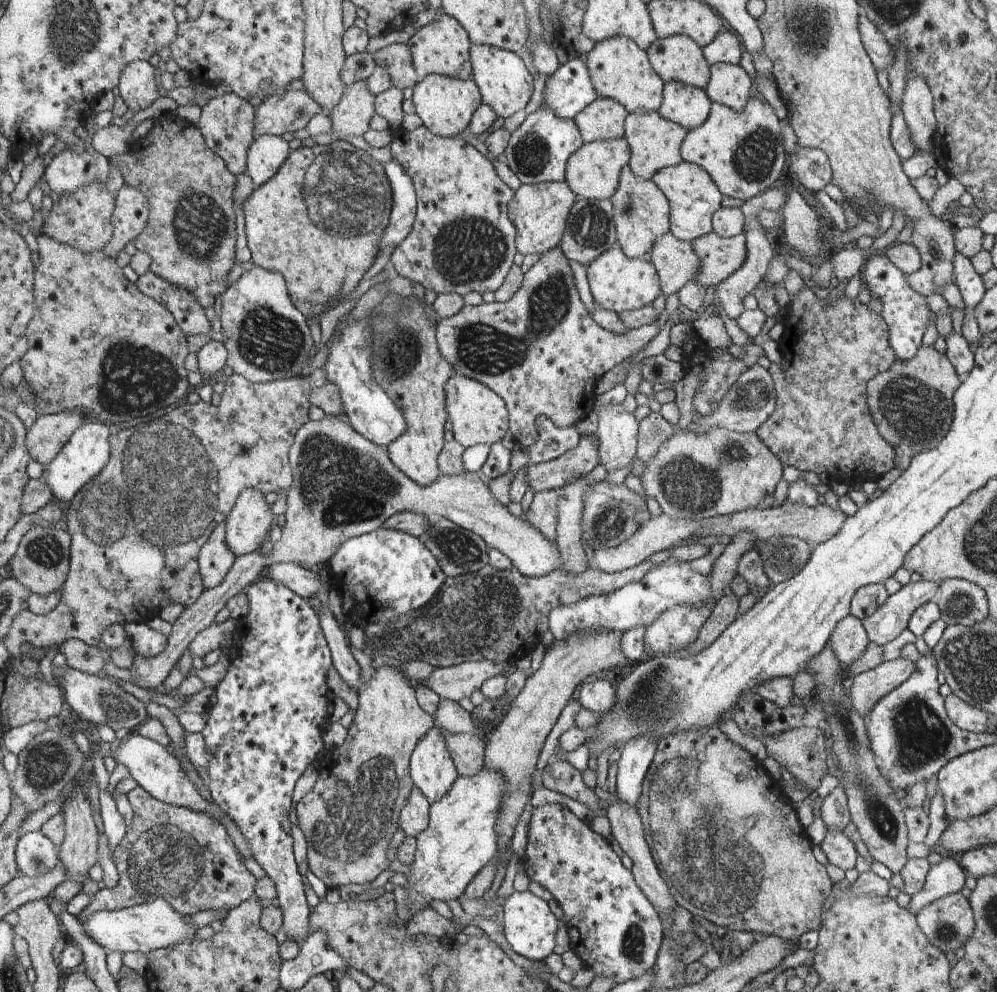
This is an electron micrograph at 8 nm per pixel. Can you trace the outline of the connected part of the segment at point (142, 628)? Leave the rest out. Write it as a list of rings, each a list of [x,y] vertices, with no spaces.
[[[125,622],[122,626],[127,632],[127,644],[135,655],[152,658],[165,649],[166,637],[157,630],[151,630],[145,623]]]

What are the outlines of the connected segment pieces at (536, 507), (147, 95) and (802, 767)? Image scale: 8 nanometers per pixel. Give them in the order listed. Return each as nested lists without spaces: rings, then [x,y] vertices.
[[[559,489],[535,493],[526,512],[526,522],[548,540],[555,540]]]
[[[139,59],[130,62],[122,70],[118,78],[118,95],[122,98],[126,108],[137,112],[147,108],[157,98],[155,88],[155,70],[147,64],[147,60]]]
[[[798,727],[791,730],[781,731],[775,738],[767,738],[765,752],[777,764],[783,766],[789,774],[795,779],[800,788],[807,789],[809,792],[815,790],[819,779],[827,774],[825,762],[829,757],[825,756],[825,746],[822,730],[817,727]]]

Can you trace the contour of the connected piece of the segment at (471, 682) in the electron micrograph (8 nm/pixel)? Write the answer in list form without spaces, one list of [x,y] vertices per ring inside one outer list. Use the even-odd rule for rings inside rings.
[[[483,659],[479,662],[462,662],[455,666],[436,667],[426,679],[413,684],[414,686],[423,685],[430,688],[432,691],[435,691],[435,694],[438,694],[441,700],[449,699],[458,703],[462,698],[469,698],[471,692],[477,690],[484,680],[497,675],[507,676],[510,672],[506,671],[506,663],[509,665],[509,662],[494,663],[493,661]]]

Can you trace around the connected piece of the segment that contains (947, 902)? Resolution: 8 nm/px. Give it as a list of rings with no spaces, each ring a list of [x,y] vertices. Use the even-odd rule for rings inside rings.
[[[951,893],[927,904],[915,915],[917,926],[943,954],[963,948],[974,931],[968,899]]]

